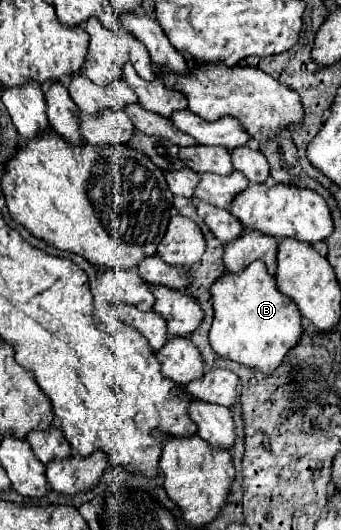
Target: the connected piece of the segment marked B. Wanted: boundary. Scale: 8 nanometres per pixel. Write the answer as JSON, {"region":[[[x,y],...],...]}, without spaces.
{"region":[[[260,260],[248,264],[236,274],[220,276],[212,284],[210,296],[214,308],[210,346],[220,356],[270,374],[302,336],[296,304],[276,288],[274,276],[266,272],[266,266]]]}

